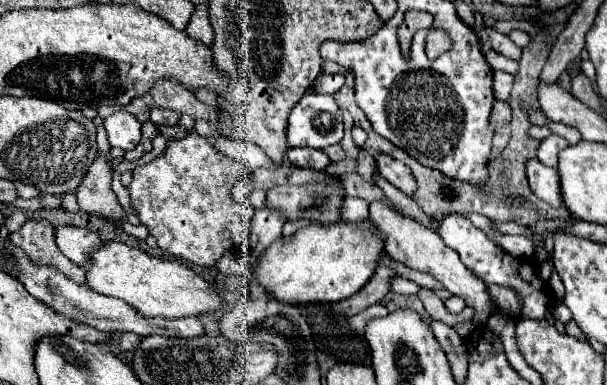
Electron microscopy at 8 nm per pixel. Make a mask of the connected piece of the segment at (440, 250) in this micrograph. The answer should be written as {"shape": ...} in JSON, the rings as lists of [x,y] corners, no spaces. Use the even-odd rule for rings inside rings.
{"shape":[[[373,201],[369,205],[369,211],[371,211],[371,223],[373,227],[385,237],[385,251],[405,263],[407,267],[411,269],[417,269],[417,271],[425,271],[425,273],[431,273],[447,291],[451,291],[453,295],[459,295],[469,307],[475,309],[475,317],[473,317],[473,323],[479,325],[479,323],[485,323],[491,309],[495,307],[495,303],[491,301],[491,297],[487,295],[485,291],[485,283],[481,279],[477,279],[461,261],[459,261],[459,255],[447,247],[443,243],[443,239],[435,233],[435,231],[429,231],[425,229],[423,225],[419,225],[417,221],[401,215],[399,211],[395,211],[393,207],[385,205],[383,201]]]}

